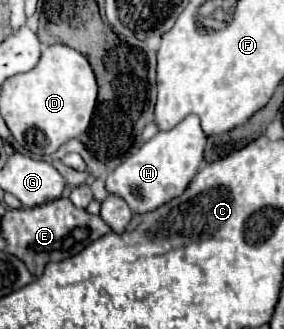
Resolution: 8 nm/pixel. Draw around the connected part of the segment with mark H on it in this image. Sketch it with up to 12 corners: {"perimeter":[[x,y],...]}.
{"perimeter":[[197,115],[129,155],[105,189],[133,213],[185,191],[203,163]]}

